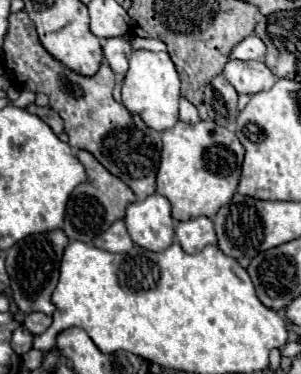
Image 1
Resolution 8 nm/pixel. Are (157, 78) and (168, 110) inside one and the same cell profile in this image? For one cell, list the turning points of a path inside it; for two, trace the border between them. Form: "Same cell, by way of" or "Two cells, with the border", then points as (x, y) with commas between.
Same cell, by way of (165, 107)

